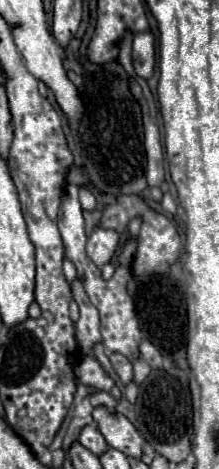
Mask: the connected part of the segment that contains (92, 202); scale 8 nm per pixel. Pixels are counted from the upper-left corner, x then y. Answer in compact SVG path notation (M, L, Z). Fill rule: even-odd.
M79 189L79 201L81 201L81 207L83 209L87 209L87 211L91 211L91 209L95 209L97 207L97 199L95 199L95 195L89 191L89 189Z

